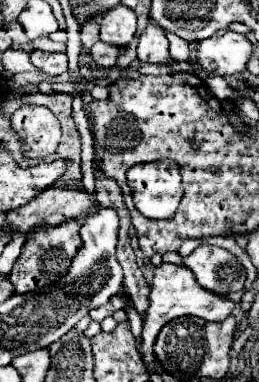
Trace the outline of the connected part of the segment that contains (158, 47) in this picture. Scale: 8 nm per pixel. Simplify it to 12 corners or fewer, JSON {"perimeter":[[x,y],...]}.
{"perimeter":[[150,24],[138,42],[138,60],[172,66],[168,38]]}

